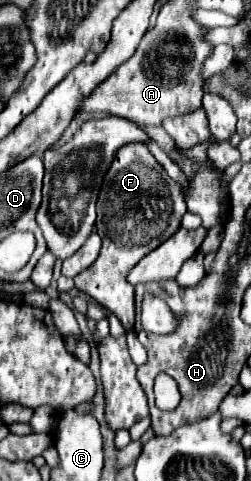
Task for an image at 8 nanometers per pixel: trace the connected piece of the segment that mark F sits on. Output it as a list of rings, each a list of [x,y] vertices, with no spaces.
[[[126,144],[114,156],[98,196],[96,230],[102,238],[98,260],[80,272],[76,288],[108,308],[126,328],[134,330],[134,286],[126,282],[130,268],[148,252],[158,248],[178,230],[178,216],[186,214],[184,198],[178,198],[178,184],[156,162],[146,144]]]

